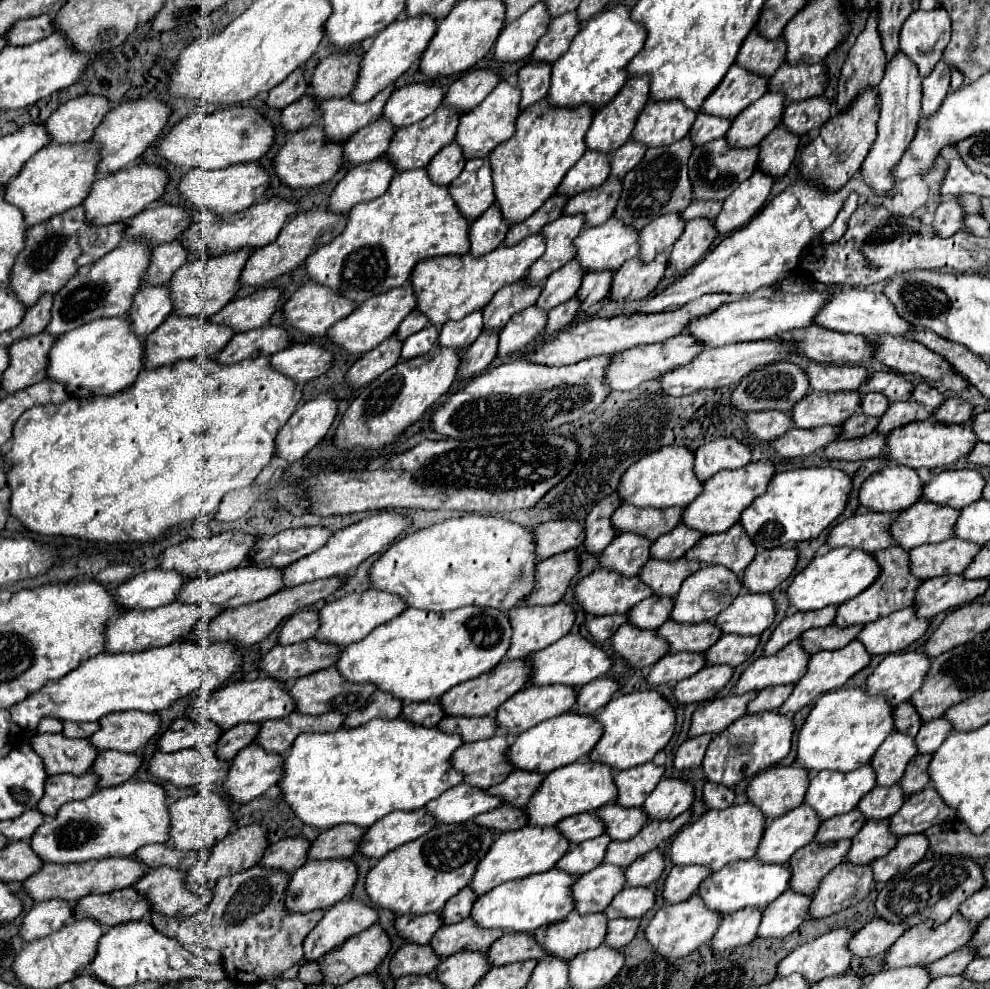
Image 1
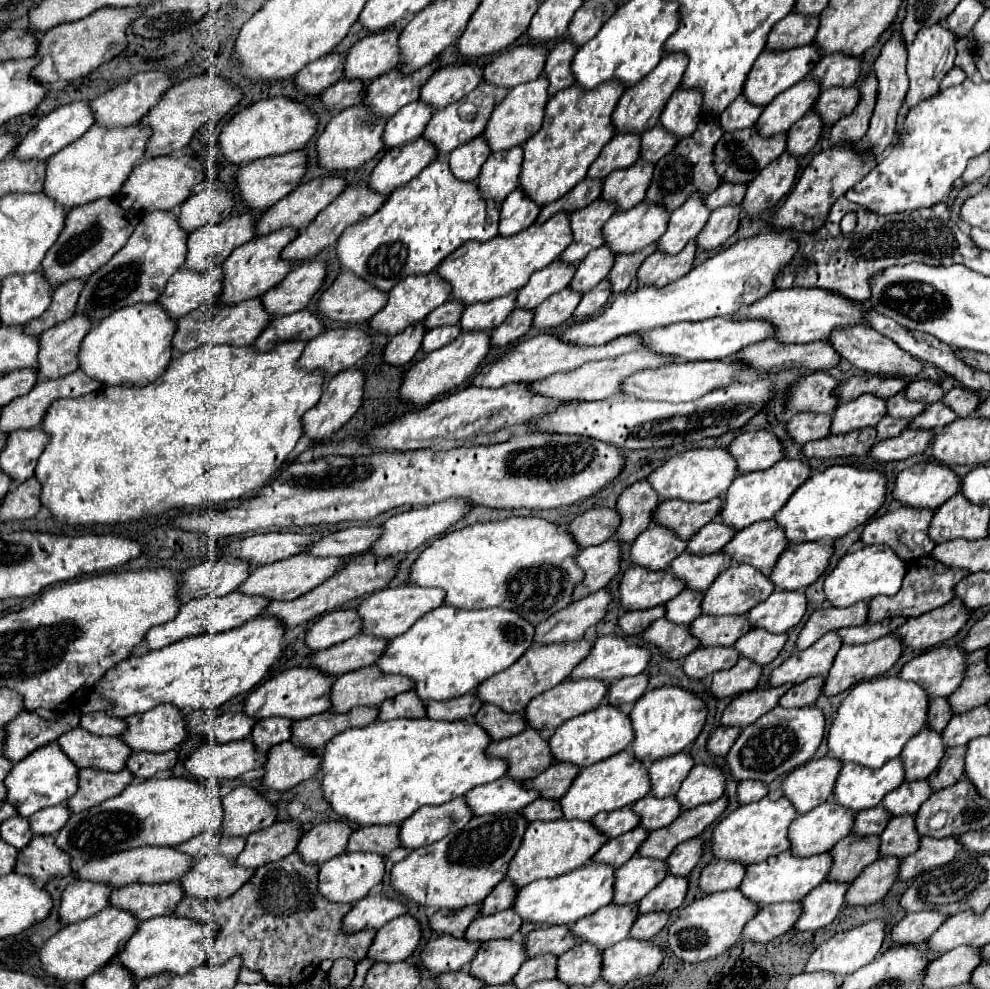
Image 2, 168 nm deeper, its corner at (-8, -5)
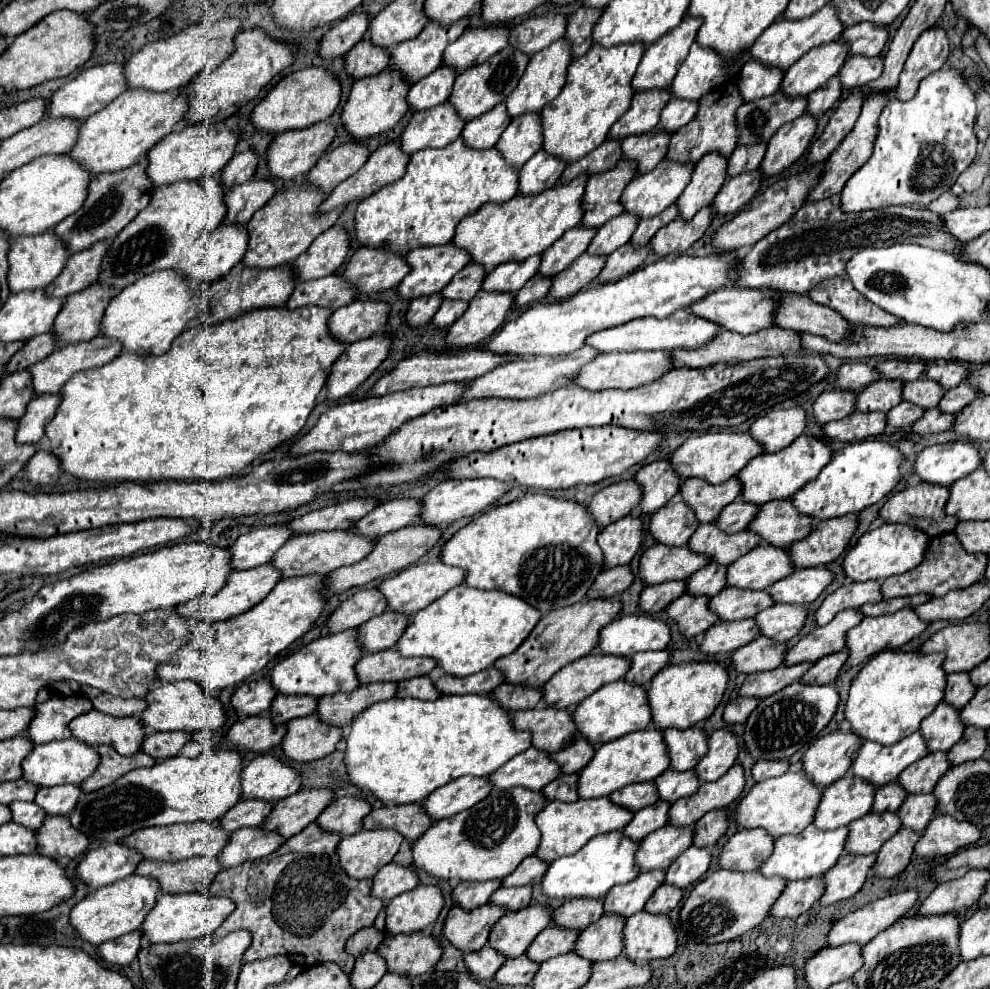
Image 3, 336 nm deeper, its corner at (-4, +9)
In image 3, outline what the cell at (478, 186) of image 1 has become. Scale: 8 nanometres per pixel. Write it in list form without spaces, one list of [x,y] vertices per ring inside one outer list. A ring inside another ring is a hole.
[[[540,115],[516,117],[500,135],[494,149],[512,167],[524,165],[540,149]]]

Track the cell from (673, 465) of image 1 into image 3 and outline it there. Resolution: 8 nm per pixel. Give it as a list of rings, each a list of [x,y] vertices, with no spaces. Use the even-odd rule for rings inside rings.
[[[714,433],[714,435],[700,435],[686,439],[684,445],[680,445],[670,455],[670,463],[680,479],[698,477],[708,483],[722,483],[734,477],[752,457],[760,453],[762,453],[762,445],[754,441],[748,433]]]

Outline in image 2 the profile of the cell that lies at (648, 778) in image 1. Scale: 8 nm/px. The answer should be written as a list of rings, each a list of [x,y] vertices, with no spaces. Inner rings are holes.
[[[682,751],[676,755],[668,755],[664,759],[656,759],[648,773],[652,781],[652,795],[654,797],[668,797],[680,789],[680,783],[688,777],[688,771],[694,767],[694,759],[690,753]]]

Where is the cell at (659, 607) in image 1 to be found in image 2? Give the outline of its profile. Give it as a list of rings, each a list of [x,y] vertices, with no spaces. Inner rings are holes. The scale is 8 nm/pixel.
[[[686,589],[680,595],[676,595],[668,605],[666,605],[666,617],[672,623],[680,623],[680,625],[690,625],[692,619],[700,617],[700,595],[702,591],[692,591]]]

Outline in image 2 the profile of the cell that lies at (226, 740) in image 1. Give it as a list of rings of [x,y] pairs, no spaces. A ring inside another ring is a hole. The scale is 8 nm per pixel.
[[[260,719],[250,735],[256,749],[266,753],[274,745],[288,741],[292,737],[292,723],[290,719]]]

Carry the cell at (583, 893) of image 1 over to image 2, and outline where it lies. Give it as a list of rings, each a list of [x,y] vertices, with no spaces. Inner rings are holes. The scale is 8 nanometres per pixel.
[[[632,857],[628,863],[616,869],[614,903],[638,903],[646,893],[650,893],[668,875],[668,863],[662,859]]]

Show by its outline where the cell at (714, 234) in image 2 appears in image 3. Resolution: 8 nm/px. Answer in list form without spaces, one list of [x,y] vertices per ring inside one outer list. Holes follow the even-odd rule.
[[[758,171],[742,173],[734,179],[728,179],[722,185],[720,193],[714,197],[710,207],[716,215],[722,215],[722,217],[734,215],[754,197],[758,187],[760,187],[760,173]]]

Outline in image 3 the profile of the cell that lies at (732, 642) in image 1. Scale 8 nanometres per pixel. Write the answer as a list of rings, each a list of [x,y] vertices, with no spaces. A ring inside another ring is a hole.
[[[772,605],[754,617],[760,633],[778,643],[792,639],[802,629],[804,619],[804,605]]]

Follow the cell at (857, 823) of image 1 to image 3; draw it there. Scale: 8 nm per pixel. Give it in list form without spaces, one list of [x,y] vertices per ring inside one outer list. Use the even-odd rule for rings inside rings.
[[[894,781],[892,785],[884,785],[884,789],[876,789],[874,795],[874,805],[872,805],[872,813],[886,813],[886,811],[896,811],[898,805],[906,799],[906,791]]]

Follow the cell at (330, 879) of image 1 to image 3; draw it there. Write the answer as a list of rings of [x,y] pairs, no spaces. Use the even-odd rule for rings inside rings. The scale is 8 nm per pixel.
[[[392,829],[360,831],[356,835],[344,837],[336,847],[338,863],[348,877],[372,879],[392,857],[404,839]]]

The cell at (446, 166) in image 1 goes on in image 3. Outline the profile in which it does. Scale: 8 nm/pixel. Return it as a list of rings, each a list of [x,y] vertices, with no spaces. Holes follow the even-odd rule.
[[[496,105],[488,113],[480,115],[478,119],[472,119],[462,129],[462,141],[472,149],[490,149],[510,123],[508,113],[504,113],[504,105]]]

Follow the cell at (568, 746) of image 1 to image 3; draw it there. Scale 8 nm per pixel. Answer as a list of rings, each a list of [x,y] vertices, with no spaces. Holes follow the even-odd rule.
[[[616,681],[604,685],[600,691],[592,693],[588,699],[584,699],[572,713],[572,721],[576,725],[576,731],[590,743],[590,745],[604,745],[608,741],[614,741],[626,733],[640,731],[650,725],[650,713],[648,713],[648,701],[646,691],[638,685],[632,685],[628,681]]]

